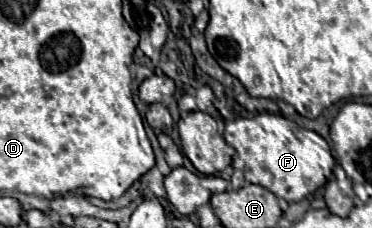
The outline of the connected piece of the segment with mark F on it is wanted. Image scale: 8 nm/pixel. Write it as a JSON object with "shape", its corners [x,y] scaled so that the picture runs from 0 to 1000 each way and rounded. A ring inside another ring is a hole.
{"shape":[[[688,496],[675,518],[632,518],[605,535],[599,605],[637,658],[659,711],[659,781],[675,807],[712,816],[745,868],[804,886],[874,807],[895,754],[895,684],[874,605],[852,579],[798,553],[755,500]]]}

